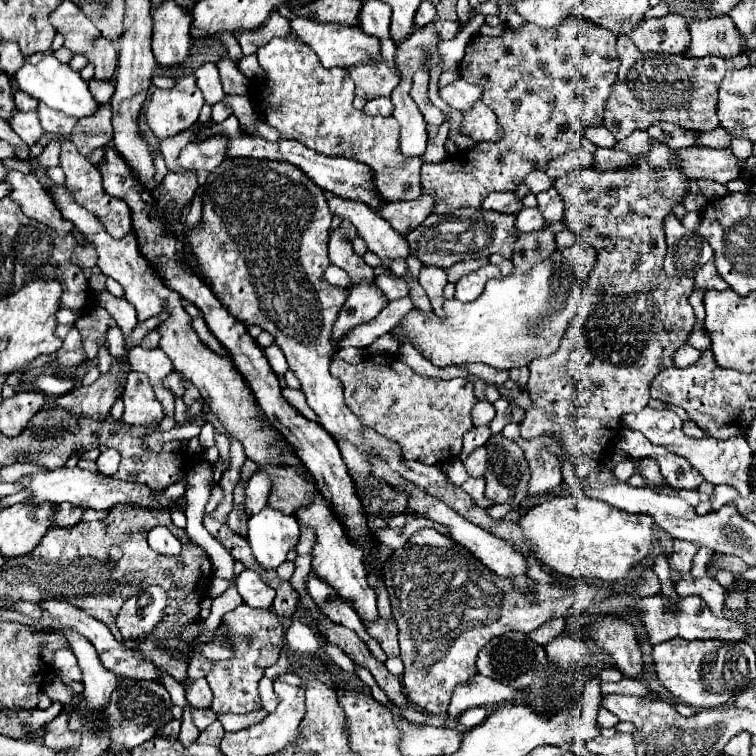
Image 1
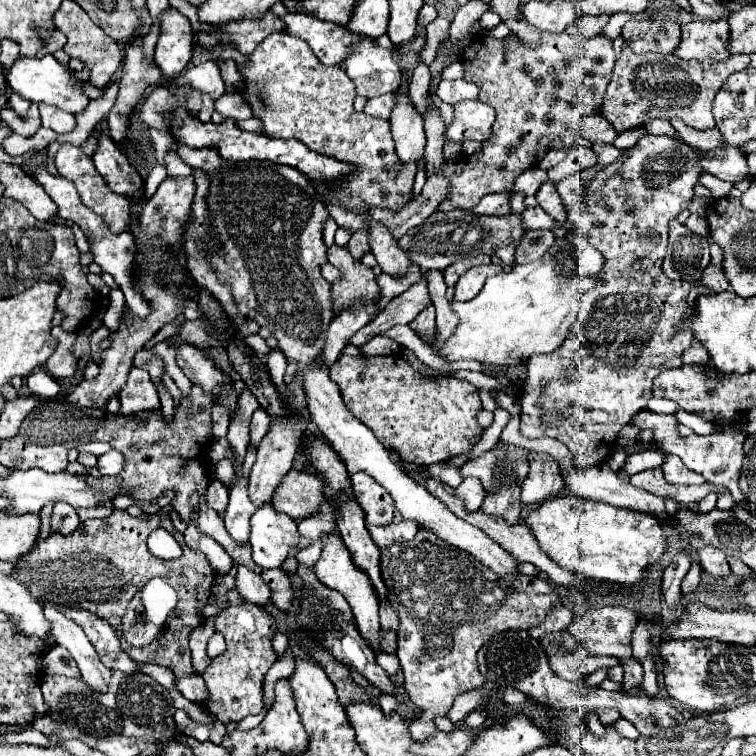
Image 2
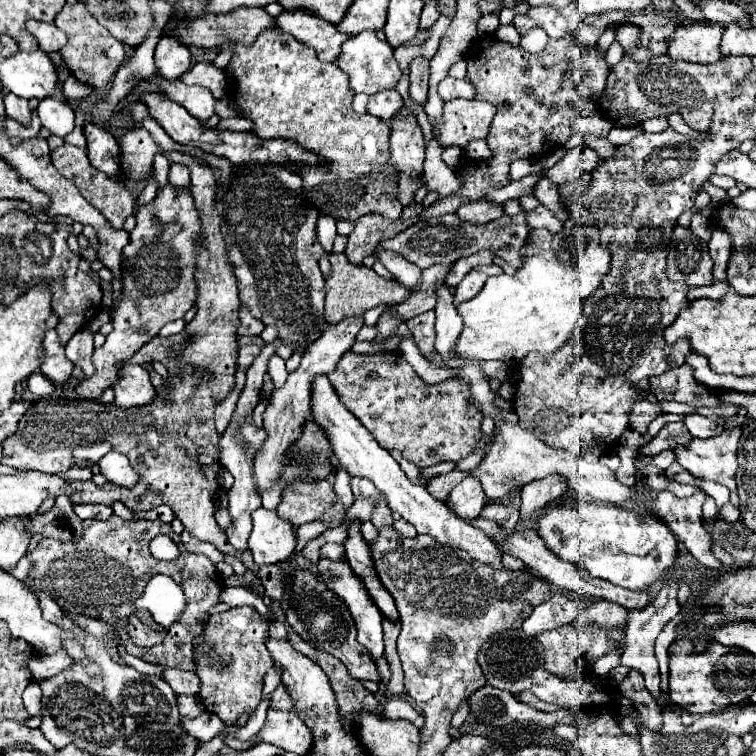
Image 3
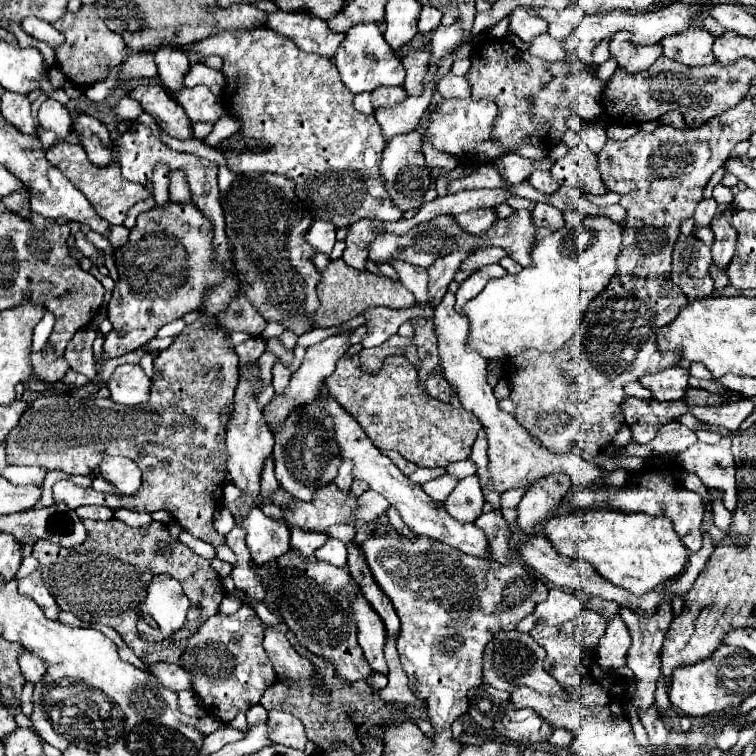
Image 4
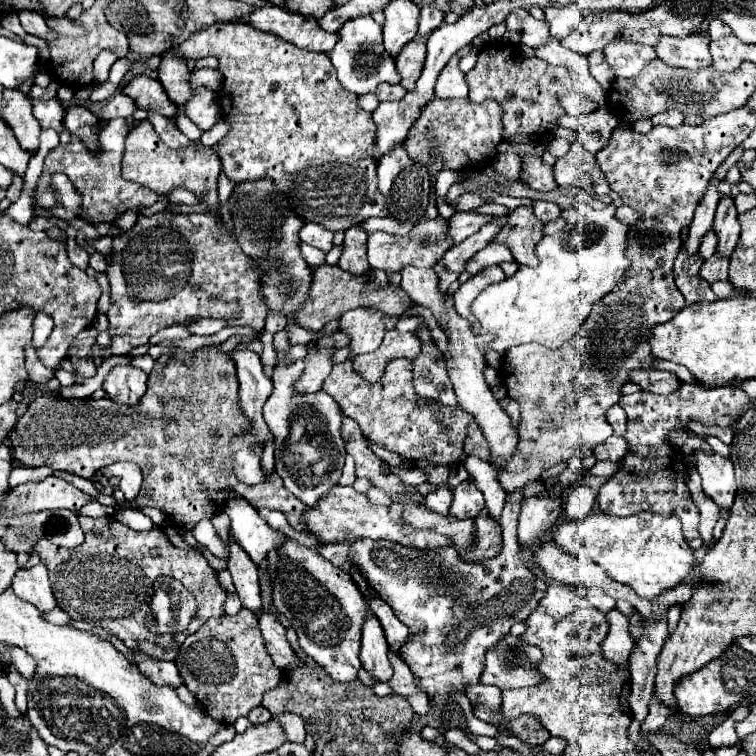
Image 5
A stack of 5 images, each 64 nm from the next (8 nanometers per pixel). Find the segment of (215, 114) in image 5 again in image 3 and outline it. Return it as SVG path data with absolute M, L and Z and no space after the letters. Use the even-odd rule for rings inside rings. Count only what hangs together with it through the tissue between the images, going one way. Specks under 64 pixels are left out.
M178 82L172 86L172 94L176 94L176 102L182 106L188 106L188 112L200 122L206 122L216 114L214 112L216 98L206 88L186 86L184 82Z

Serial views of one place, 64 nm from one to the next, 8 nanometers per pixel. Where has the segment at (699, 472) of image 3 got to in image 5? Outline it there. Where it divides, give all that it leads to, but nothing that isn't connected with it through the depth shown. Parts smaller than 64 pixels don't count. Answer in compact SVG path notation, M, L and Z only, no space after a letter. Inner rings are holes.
M694 450L694 458L696 458L694 468L702 476L704 494L710 496L718 506L730 508L736 496L736 480L734 480L732 462L718 454L706 456L702 450Z

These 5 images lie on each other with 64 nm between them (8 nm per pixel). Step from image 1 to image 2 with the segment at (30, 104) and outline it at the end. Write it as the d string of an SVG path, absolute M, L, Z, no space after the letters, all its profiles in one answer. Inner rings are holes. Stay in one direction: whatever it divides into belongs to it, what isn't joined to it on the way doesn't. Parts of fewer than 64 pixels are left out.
M10 94L10 98L8 98L8 108L12 108L18 116L26 116L26 112L28 112L28 108L30 108L30 102L24 100L22 96Z

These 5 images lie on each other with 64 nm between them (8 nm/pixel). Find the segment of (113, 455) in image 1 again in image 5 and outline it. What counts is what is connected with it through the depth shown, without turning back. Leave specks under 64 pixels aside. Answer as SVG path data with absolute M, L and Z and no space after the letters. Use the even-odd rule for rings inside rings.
M114 462L114 464L104 466L100 472L104 478L114 480L118 484L118 488L124 492L128 502L132 502L138 496L138 490L142 484L142 474L140 474L140 468L136 464Z

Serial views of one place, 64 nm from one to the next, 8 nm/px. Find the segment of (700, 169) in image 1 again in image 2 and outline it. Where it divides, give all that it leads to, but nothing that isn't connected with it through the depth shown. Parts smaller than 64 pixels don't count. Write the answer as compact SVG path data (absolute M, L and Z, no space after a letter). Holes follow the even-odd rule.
M716 148L708 152L708 160L700 164L704 172L714 174L720 180L730 182L742 182L750 178L750 168L746 162L746 156L740 148Z

